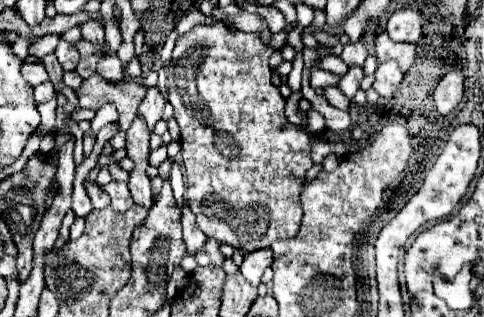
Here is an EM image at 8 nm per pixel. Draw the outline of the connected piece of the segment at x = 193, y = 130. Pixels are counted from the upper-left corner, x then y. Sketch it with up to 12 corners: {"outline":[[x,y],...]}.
{"outline":[[176,40],[168,102],[198,228],[242,252],[298,234],[310,134],[272,46]]}

